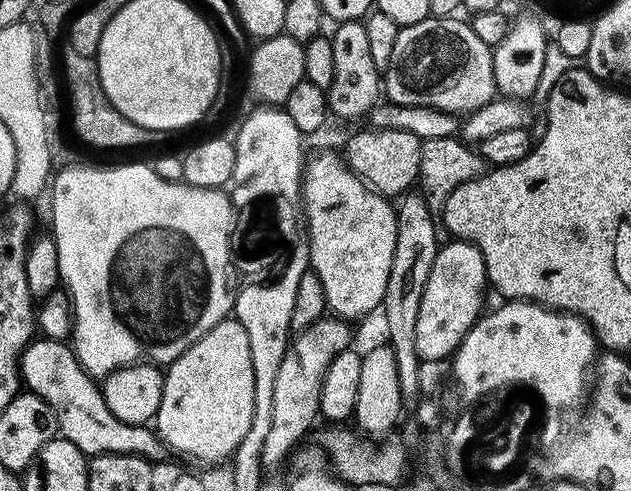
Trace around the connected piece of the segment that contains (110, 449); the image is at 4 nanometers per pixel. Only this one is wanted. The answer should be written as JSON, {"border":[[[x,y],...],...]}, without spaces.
{"border":[[[35,337],[20,359],[20,378],[29,393],[40,396],[40,400],[52,408],[57,433],[76,444],[76,448],[80,448],[80,452],[87,456],[135,454],[148,459],[151,464],[158,464],[168,454],[168,447],[158,437],[157,429],[146,424],[128,424],[112,416],[99,383],[78,363],[73,345],[51,338]]]}

